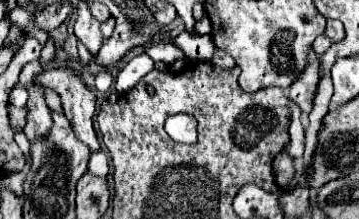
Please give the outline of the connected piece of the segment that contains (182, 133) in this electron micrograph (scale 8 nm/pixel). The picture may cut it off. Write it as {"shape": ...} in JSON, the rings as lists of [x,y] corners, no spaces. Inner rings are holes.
{"shape":[[[189,114],[169,116],[165,122],[165,130],[175,142],[183,142],[183,144],[195,144],[197,142],[197,122]]]}

